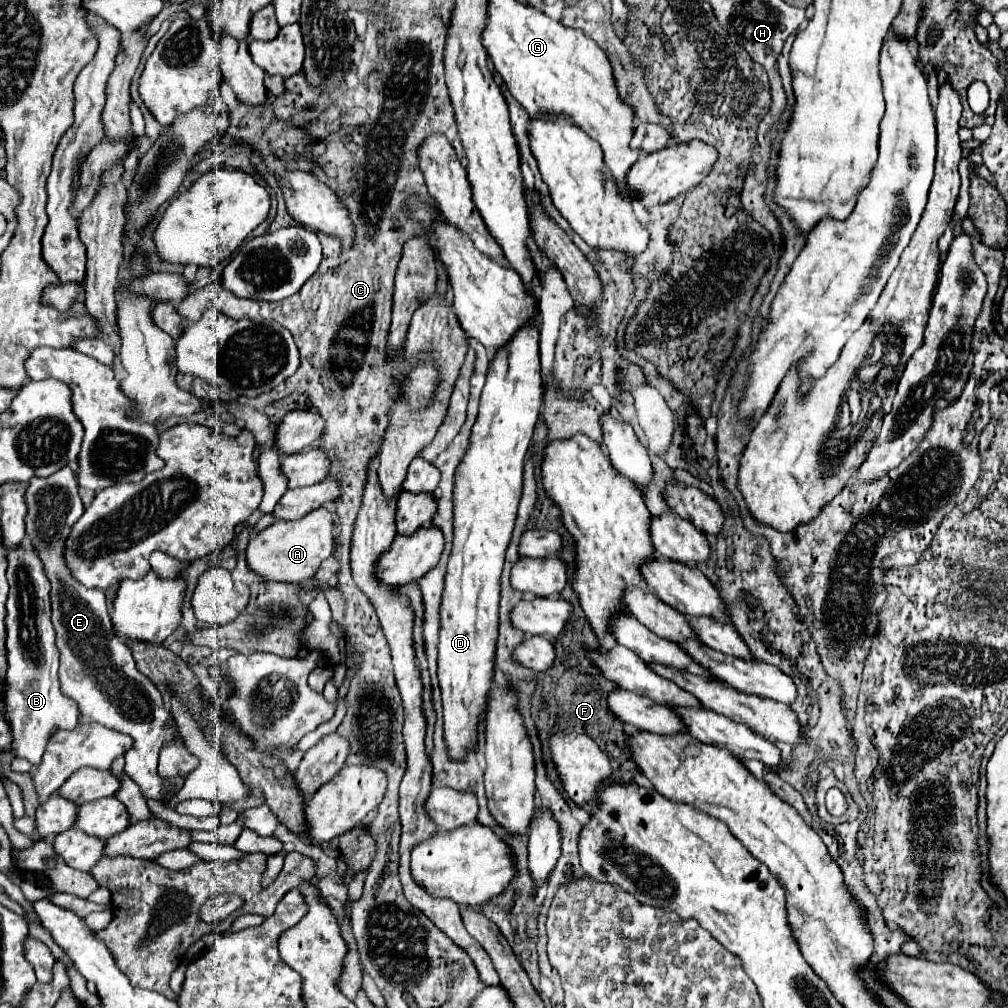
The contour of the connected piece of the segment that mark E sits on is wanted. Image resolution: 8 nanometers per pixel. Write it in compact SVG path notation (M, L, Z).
M70 467L42 479L30 479L26 493L28 515L26 515L26 535L34 543L46 575L52 583L52 623L56 629L56 647L60 651L60 687L62 693L74 699L80 707L80 715L88 717L104 727L126 733L134 739L130 751L126 751L124 773L140 787L142 797L166 803L184 785L182 779L162 779L156 771L158 753L162 743L174 735L170 731L170 711L166 709L164 697L154 687L146 675L142 675L132 659L130 649L118 635L114 635L114 625L110 623L106 611L104 591L82 587L68 571L62 549L70 533L70 527L84 513L84 505L78 495L78 481Z

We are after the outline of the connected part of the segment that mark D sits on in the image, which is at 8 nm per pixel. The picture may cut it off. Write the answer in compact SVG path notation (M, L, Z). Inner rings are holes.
M534 321L522 327L506 349L496 353L468 449L458 465L458 479L454 479L454 547L444 575L438 645L444 737L450 759L466 755L486 709L498 639L500 575L520 503L524 457L542 407L542 383L538 323Z

